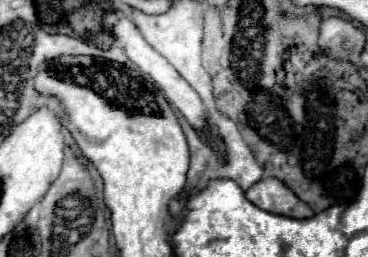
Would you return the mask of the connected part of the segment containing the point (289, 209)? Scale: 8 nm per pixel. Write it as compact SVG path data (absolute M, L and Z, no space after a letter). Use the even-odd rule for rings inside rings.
M262 178L246 190L246 198L266 212L274 212L288 218L310 218L314 212L302 202L282 180Z

